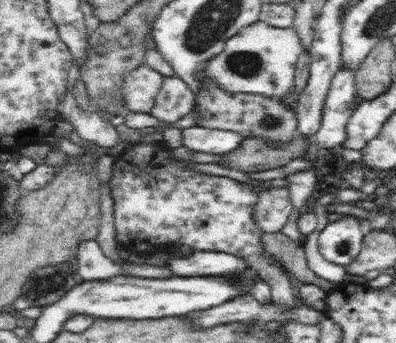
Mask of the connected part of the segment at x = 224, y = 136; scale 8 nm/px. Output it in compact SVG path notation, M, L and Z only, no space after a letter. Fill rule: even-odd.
M191 127L183 130L183 146L194 152L223 155L235 151L245 138L231 131Z

